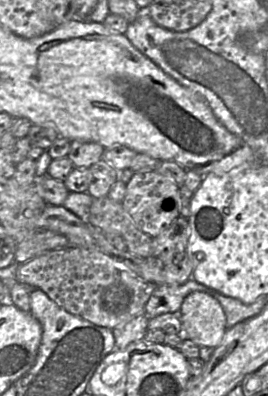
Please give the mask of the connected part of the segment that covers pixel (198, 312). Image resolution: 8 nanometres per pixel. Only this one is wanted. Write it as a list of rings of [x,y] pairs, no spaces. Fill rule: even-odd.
[[[192,292],[183,301],[180,309],[183,338],[196,343],[199,347],[216,348],[220,345],[226,328],[226,315],[220,302],[204,292]]]

